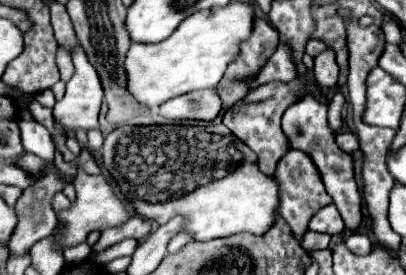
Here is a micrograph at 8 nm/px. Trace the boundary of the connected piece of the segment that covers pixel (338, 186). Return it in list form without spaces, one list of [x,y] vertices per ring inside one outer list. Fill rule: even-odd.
[[[304,94],[300,100],[296,100],[282,116],[282,132],[288,138],[288,146],[296,148],[296,150],[304,150],[312,162],[316,164],[322,182],[326,186],[326,192],[334,198],[334,204],[342,216],[342,220],[346,222],[346,228],[356,230],[360,226],[362,220],[362,196],[358,192],[356,186],[356,178],[354,178],[354,162],[352,156],[346,154],[344,150],[340,150],[334,142],[334,132],[330,130],[328,124],[328,106],[320,104],[312,94]]]

